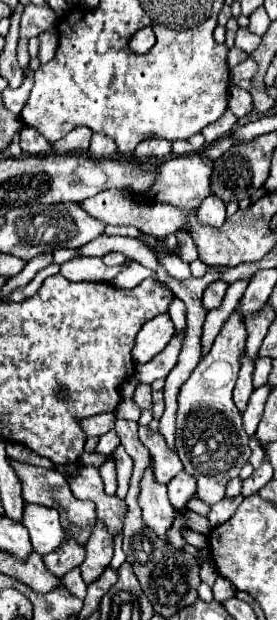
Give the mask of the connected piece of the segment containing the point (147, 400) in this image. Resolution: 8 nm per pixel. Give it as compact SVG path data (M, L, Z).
M138 384L136 386L136 392L134 392L134 402L142 410L142 416L140 416L138 422L140 424L146 424L146 420L152 418L152 394L150 394L150 386Z

